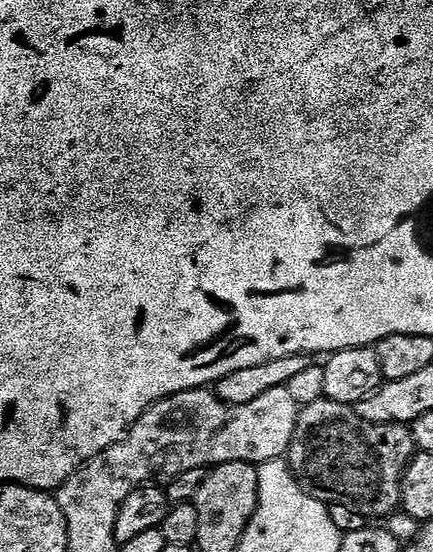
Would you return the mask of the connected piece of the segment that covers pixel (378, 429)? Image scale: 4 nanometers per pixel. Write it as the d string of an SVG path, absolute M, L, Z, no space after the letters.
M323 397L300 409L299 427L291 441L289 461L296 478L324 502L344 502L346 506L354 506L356 510L368 516L390 516L400 509L403 500L403 478L416 453L417 447L410 425L401 422L373 424L361 417L353 406L337 404Z

